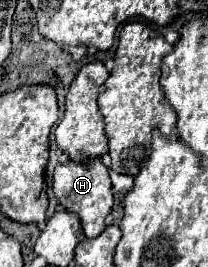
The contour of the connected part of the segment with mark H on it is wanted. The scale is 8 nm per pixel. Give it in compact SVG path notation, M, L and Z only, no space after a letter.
M94 159L90 165L76 163L76 161L68 161L64 165L58 165L54 171L54 195L58 197L60 205L66 211L72 211L80 217L84 235L88 239L94 239L104 231L104 227L106 227L104 219L112 211L114 195L112 195L112 183L108 177L108 169L102 165L100 159Z

